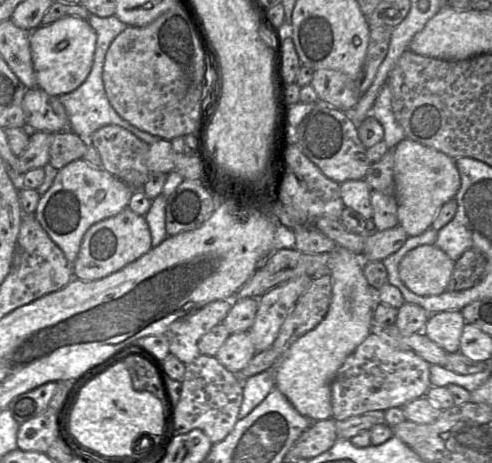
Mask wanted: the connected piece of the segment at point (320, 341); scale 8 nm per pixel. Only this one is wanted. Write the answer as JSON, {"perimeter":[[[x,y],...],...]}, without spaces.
{"perimeter":[[[337,245],[331,251],[328,273],[332,277],[332,296],[323,320],[312,330],[300,337],[276,360],[273,367],[275,387],[289,400],[303,416],[315,422],[332,417],[331,383],[346,358],[368,337],[373,330],[373,312],[377,292],[369,285],[364,273],[362,260],[345,247]]]}

